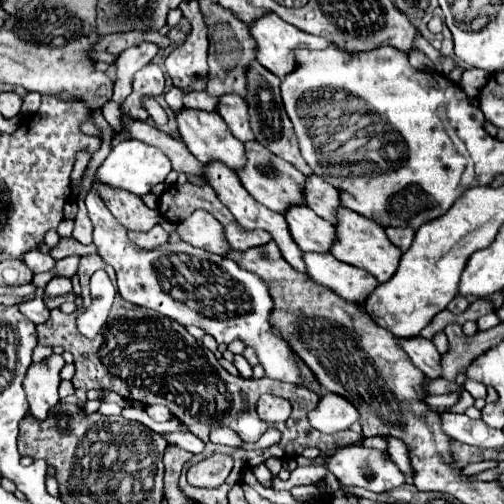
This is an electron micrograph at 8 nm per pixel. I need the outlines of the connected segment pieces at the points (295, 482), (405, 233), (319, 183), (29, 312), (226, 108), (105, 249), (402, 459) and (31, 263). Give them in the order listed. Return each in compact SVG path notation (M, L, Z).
M307 466L307 468L297 468L291 472L291 478L285 482L283 488L291 490L293 486L299 486L299 482L305 482L305 484L317 484L321 480L325 480L325 474L327 474L327 468L325 466Z
M385 228L385 232L387 232L387 238L391 238L391 242L395 242L403 252L411 246L413 236L415 236L415 232L411 228L403 228L403 230L399 230L399 228Z
M307 176L305 198L307 198L309 208L317 216L325 218L331 224L337 222L337 210L343 208L343 204L339 198L339 190L335 186L331 186L329 182L325 182L319 176Z
M38 288L35 300L29 300L29 302L23 302L23 304L17 306L21 310L21 314L25 314L35 324L41 324L41 322L45 322L49 318L49 310L43 304L43 293L44 289Z
M227 94L219 98L219 116L227 122L235 138L249 142L255 140L253 130L249 126L249 114L247 114L247 102L239 98L237 94Z
M87 194L85 204L95 228L93 244L97 246L97 254L109 266L113 266L117 274L117 292L123 300L135 306L151 308L183 326L199 326L219 344L243 340L245 346L255 348L267 378L289 384L303 384L295 352L281 336L281 332L277 334L269 320L273 300L267 284L257 274L239 268L237 262L227 256L199 250L187 242L167 242L151 250L141 250L127 238L127 228L113 220L99 194Z
M387 438L389 442L389 448L387 452L391 454L391 460L407 474L407 482L411 484L413 482L413 474L411 474L411 466L409 466L409 454L407 454L407 446L403 440L397 440L397 438Z
M29 250L25 256L25 264L37 274L37 272L47 272L47 270L51 270L53 266L55 266L55 260L49 256L49 254L45 254L45 252L41 252L41 250Z

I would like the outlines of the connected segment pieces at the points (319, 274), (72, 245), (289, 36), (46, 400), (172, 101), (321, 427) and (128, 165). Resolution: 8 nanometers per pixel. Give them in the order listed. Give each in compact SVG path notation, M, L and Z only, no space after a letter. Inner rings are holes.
M303 254L309 276L331 288L337 296L351 304L363 304L369 294L379 286L377 278L367 270L359 270L339 262L331 254Z
M69 236L69 238L61 238L59 244L49 250L49 254L55 260L59 260L59 258L65 258L65 256L71 256L71 254L83 254L83 250L85 248L81 248L81 244L73 236Z
M265 14L263 18L259 18L253 26L251 26L251 34L257 42L257 60L263 68L271 70L275 76L285 78L289 72L293 72L297 68L297 58L295 58L295 50L299 48L307 48L307 50L323 50L323 48L337 48L331 40L327 38L319 38L313 34L307 34L287 22L283 22L279 16L275 14Z
M51 354L49 358L41 362L33 362L27 370L27 376L23 380L23 388L29 400L29 412L35 414L35 418L47 418L49 410L59 402L59 372L65 366L65 360L57 354Z
M171 88L171 90L165 94L165 100L167 100L167 104L169 104L169 108L171 108L173 112L179 112L179 110L183 108L183 96L185 96L185 94L177 94L175 88Z
M325 394L317 408L307 414L309 424L325 434L335 434L347 430L357 420L357 410L345 398L335 394Z
M123 140L111 148L107 160L99 166L97 180L107 182L109 186L123 186L125 190L131 190L133 194L141 196L141 194L147 194L155 184L165 182L171 170L173 168L171 168L169 158L159 148L149 146L141 140Z

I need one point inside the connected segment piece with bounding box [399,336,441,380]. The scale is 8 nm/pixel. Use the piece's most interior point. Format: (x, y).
(423, 354)

